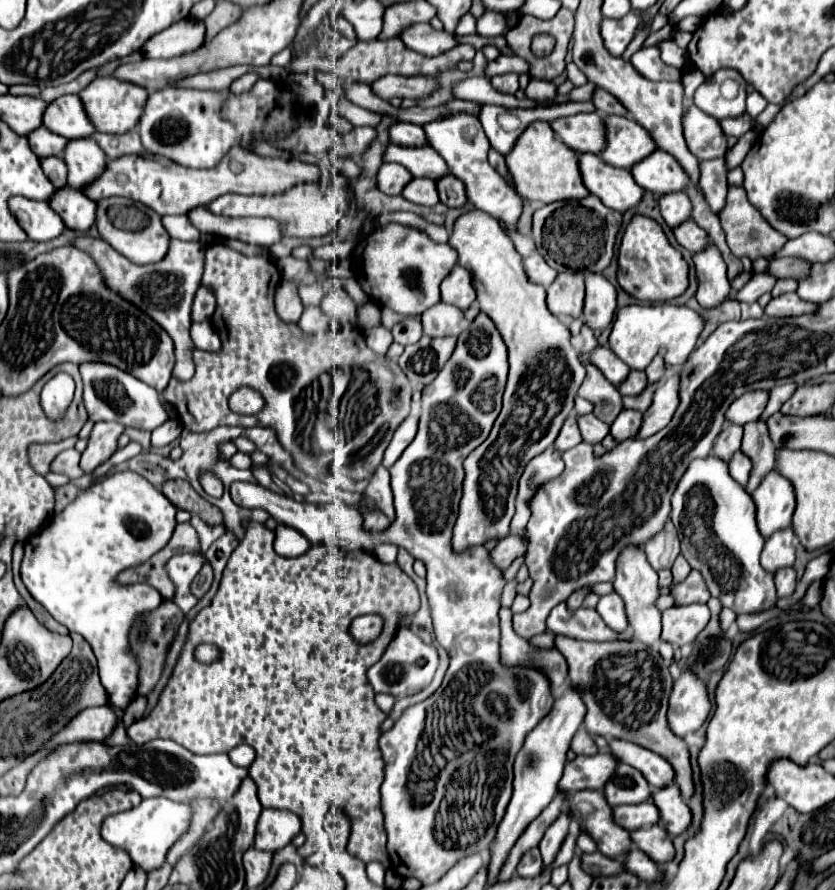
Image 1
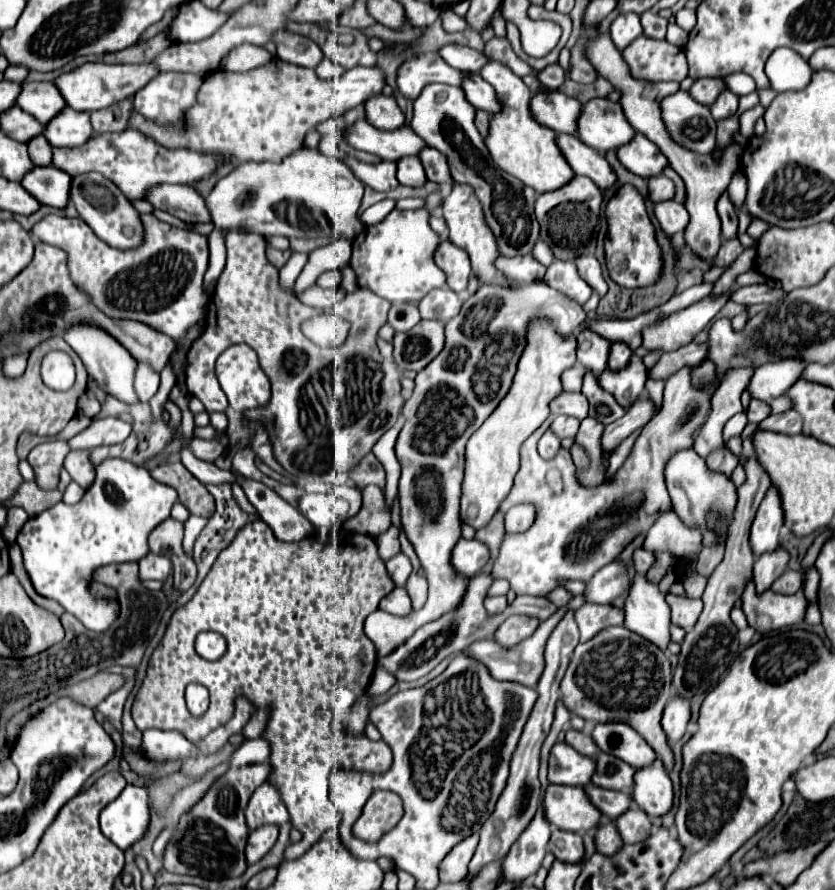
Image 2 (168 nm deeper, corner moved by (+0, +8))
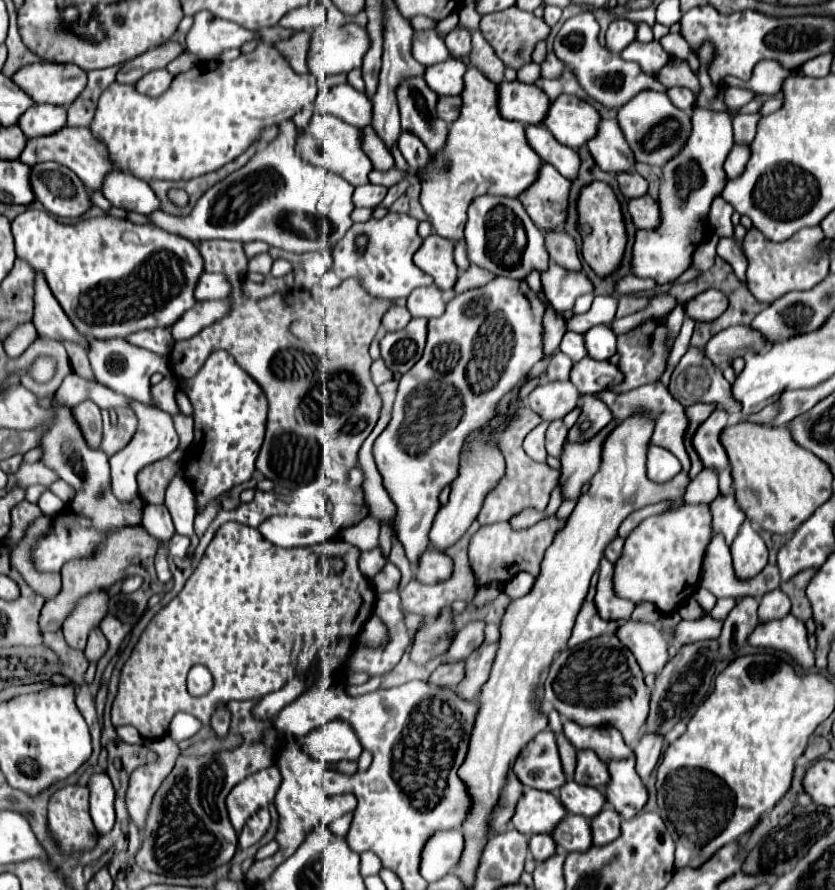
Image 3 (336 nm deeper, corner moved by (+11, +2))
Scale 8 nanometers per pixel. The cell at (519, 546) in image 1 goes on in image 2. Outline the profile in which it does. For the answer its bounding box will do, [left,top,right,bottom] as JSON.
[451,539,489,577]

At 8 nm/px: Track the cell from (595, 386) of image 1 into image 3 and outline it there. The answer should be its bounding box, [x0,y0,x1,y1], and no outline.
[568,395,614,441]

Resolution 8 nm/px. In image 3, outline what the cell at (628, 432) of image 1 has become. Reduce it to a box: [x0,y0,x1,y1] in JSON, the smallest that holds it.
[570,357,624,395]

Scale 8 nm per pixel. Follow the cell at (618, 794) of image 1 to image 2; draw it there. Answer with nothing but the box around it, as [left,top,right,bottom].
[591,753,635,791]

